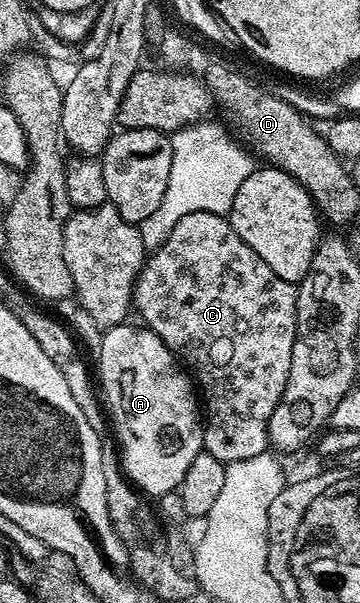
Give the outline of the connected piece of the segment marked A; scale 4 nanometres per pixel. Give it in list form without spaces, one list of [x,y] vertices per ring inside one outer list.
[[[139,324],[131,325],[112,326],[104,333],[107,335],[99,346],[97,382],[101,387],[102,401],[110,417],[111,414],[113,416],[115,424],[113,434],[121,447],[121,463],[126,477],[144,495],[147,493],[160,496],[178,491],[180,484],[183,483],[185,472],[189,472],[189,464],[193,464],[193,456],[197,456],[203,450],[204,423],[201,421],[201,406],[197,401],[197,390],[188,371],[152,330]]]

